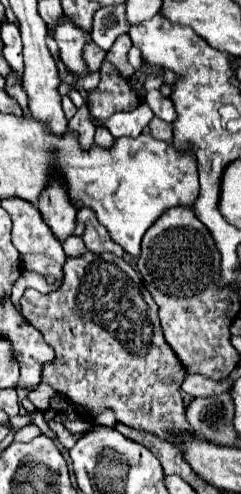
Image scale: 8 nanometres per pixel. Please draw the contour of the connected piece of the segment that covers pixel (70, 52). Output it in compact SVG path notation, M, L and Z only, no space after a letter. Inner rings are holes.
M64 18L56 28L56 42L60 46L60 62L68 68L68 72L76 78L86 78L90 74L88 64L84 60L84 44L92 42L90 34L76 28L68 18Z

